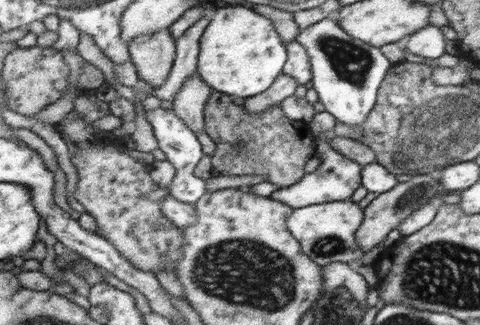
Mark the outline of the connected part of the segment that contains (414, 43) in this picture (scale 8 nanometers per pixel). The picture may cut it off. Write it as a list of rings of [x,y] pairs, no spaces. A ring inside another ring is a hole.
[[[428,24],[414,35],[409,35],[402,42],[401,48],[426,59],[436,59],[444,55],[446,40],[439,27]]]

